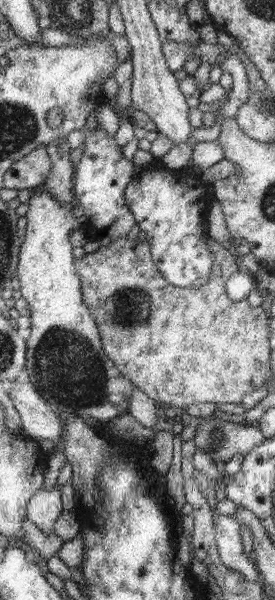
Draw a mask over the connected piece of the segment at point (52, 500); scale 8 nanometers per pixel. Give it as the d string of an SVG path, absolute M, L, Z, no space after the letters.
M56 484L53 488L50 489L42 489L32 499L29 500L29 508L28 508L28 520L35 524L44 534L52 534L53 528L54 528L54 522L56 522L56 519L60 514L62 514L62 501L61 499L61 493L58 492L58 490L55 490L55 488L60 488L61 486L58 486Z

